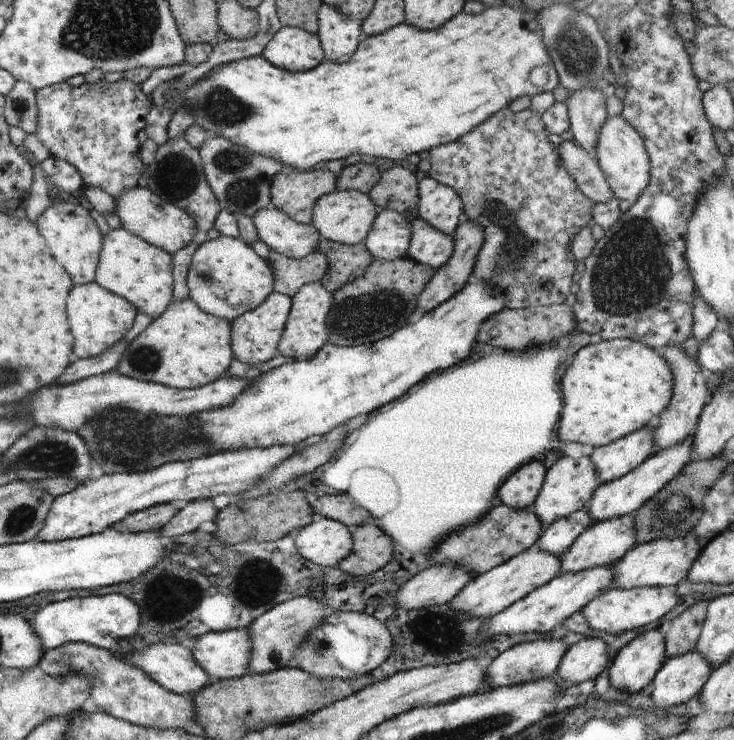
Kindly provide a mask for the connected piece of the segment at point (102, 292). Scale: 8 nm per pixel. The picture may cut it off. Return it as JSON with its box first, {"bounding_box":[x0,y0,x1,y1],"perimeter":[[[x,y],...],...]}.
{"bounding_box":[67,282,137,359],"perimeter":[[[96,282],[73,287],[68,296],[67,318],[74,336],[73,352],[78,359],[101,356],[117,344],[134,326],[137,309],[125,298],[114,295]]]}

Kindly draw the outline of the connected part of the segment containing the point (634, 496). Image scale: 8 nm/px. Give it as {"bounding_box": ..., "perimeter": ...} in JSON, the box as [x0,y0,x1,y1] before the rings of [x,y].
{"bounding_box":[586,434,694,524],"perimeter":[[[693,434],[676,447],[672,446],[662,451],[656,450],[650,459],[622,478],[600,484],[586,506],[592,524],[627,515],[634,516],[648,500],[657,496],[658,492],[661,492],[662,488],[665,488],[666,484],[670,483],[670,480],[673,480],[674,476],[677,476],[692,460],[694,460]]]}

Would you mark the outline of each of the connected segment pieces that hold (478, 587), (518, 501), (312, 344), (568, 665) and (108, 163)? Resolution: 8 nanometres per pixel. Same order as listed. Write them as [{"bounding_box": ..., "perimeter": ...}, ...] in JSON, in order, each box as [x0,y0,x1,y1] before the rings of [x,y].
[{"bounding_box":[448,543,561,618],"perimeter":[[[535,543],[531,548],[508,560],[505,564],[499,565],[482,575],[474,576],[471,582],[468,582],[462,588],[462,591],[448,604],[453,610],[469,613],[470,616],[478,618],[492,617],[509,608],[518,600],[525,598],[536,588],[542,587],[557,578],[561,572],[559,558],[540,551]]]},{"bounding_box":[497,459,546,510],"perimeter":[[[541,459],[530,461],[529,464],[516,470],[498,490],[497,496],[505,506],[517,510],[528,510],[538,497],[546,468]]]},{"bounding_box":[277,281,333,359],"perimeter":[[[317,281],[306,284],[291,300],[292,309],[277,350],[284,357],[310,359],[328,342],[327,317],[332,307],[333,294]]]},{"bounding_box":[555,636,608,686],"perimeter":[[[596,636],[588,637],[567,650],[555,676],[567,686],[579,685],[588,680],[595,680],[607,670],[608,664],[606,644]]]},{"bounding_box":[34,79,154,202],"perimeter":[[[121,79],[114,83],[105,80],[94,84],[84,82],[81,86],[74,87],[65,81],[38,90],[35,102],[39,112],[34,136],[50,151],[53,158],[68,162],[80,172],[84,187],[101,189],[116,202],[122,194],[138,186],[140,176],[143,176],[145,170],[145,165],[139,156],[142,131],[145,128],[147,115],[154,106],[143,94],[140,85]]]}]

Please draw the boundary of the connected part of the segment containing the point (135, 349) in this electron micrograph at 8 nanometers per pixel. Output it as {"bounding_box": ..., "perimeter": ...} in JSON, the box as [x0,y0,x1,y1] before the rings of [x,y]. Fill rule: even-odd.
{"bounding_box":[116,299,235,389],"perimeter":[[[190,299],[176,300],[124,350],[116,368],[119,374],[174,389],[196,389],[224,376],[235,360],[231,348],[231,324],[207,314]]]}

